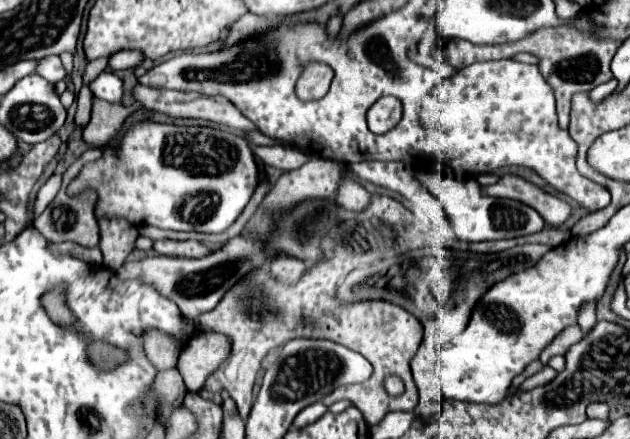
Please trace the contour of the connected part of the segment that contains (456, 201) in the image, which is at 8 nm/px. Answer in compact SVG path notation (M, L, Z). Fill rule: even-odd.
M418 173L418 177L420 177L420 183L426 185L434 193L434 197L442 203L446 217L450 221L450 227L460 241L478 243L478 241L510 239L510 237L538 233L540 229L546 227L540 213L536 209L520 203L520 201L484 197L480 193L480 185L472 177L456 179L456 177L436 175L436 173Z

